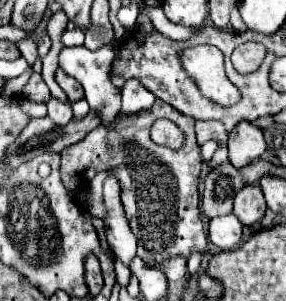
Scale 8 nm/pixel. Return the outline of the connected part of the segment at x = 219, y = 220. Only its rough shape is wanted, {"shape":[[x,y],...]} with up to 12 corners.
{"shape":[[235,215],[209,221],[209,241],[223,251],[237,249],[243,223]]}

